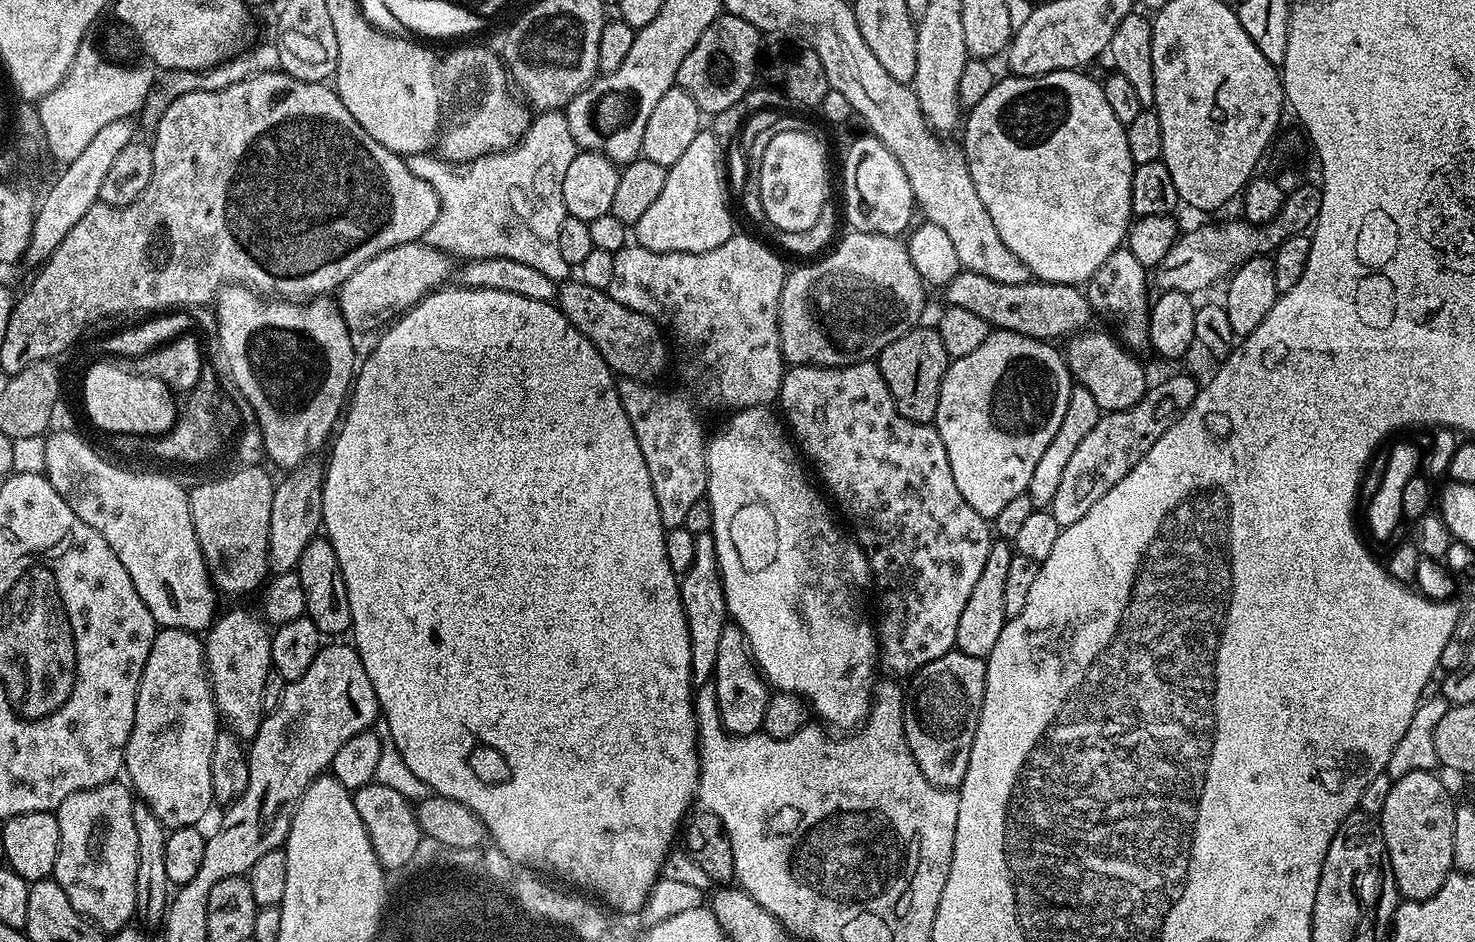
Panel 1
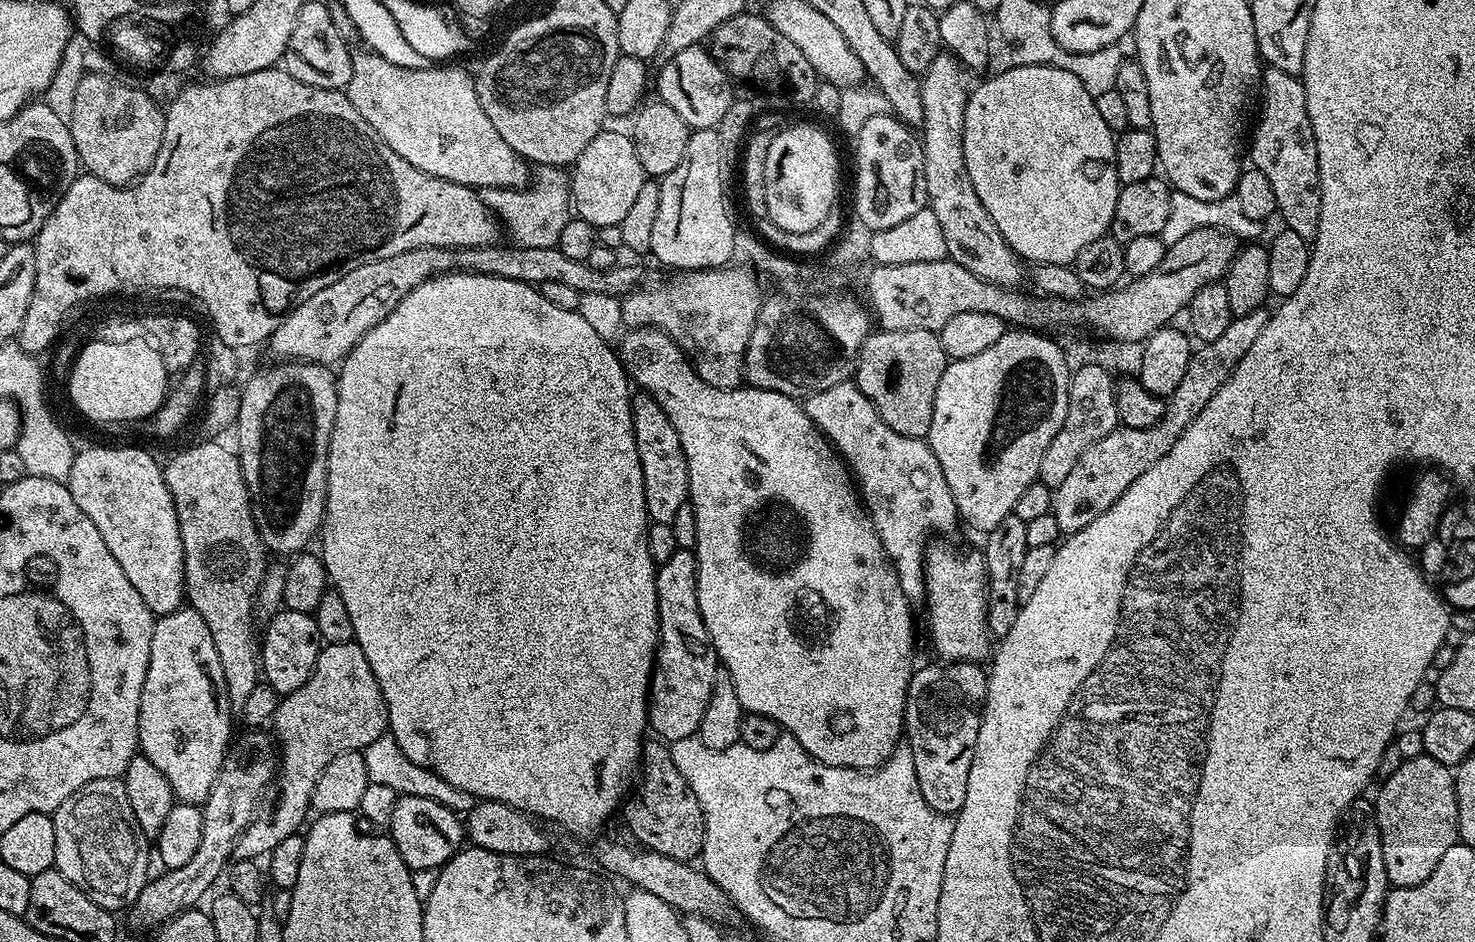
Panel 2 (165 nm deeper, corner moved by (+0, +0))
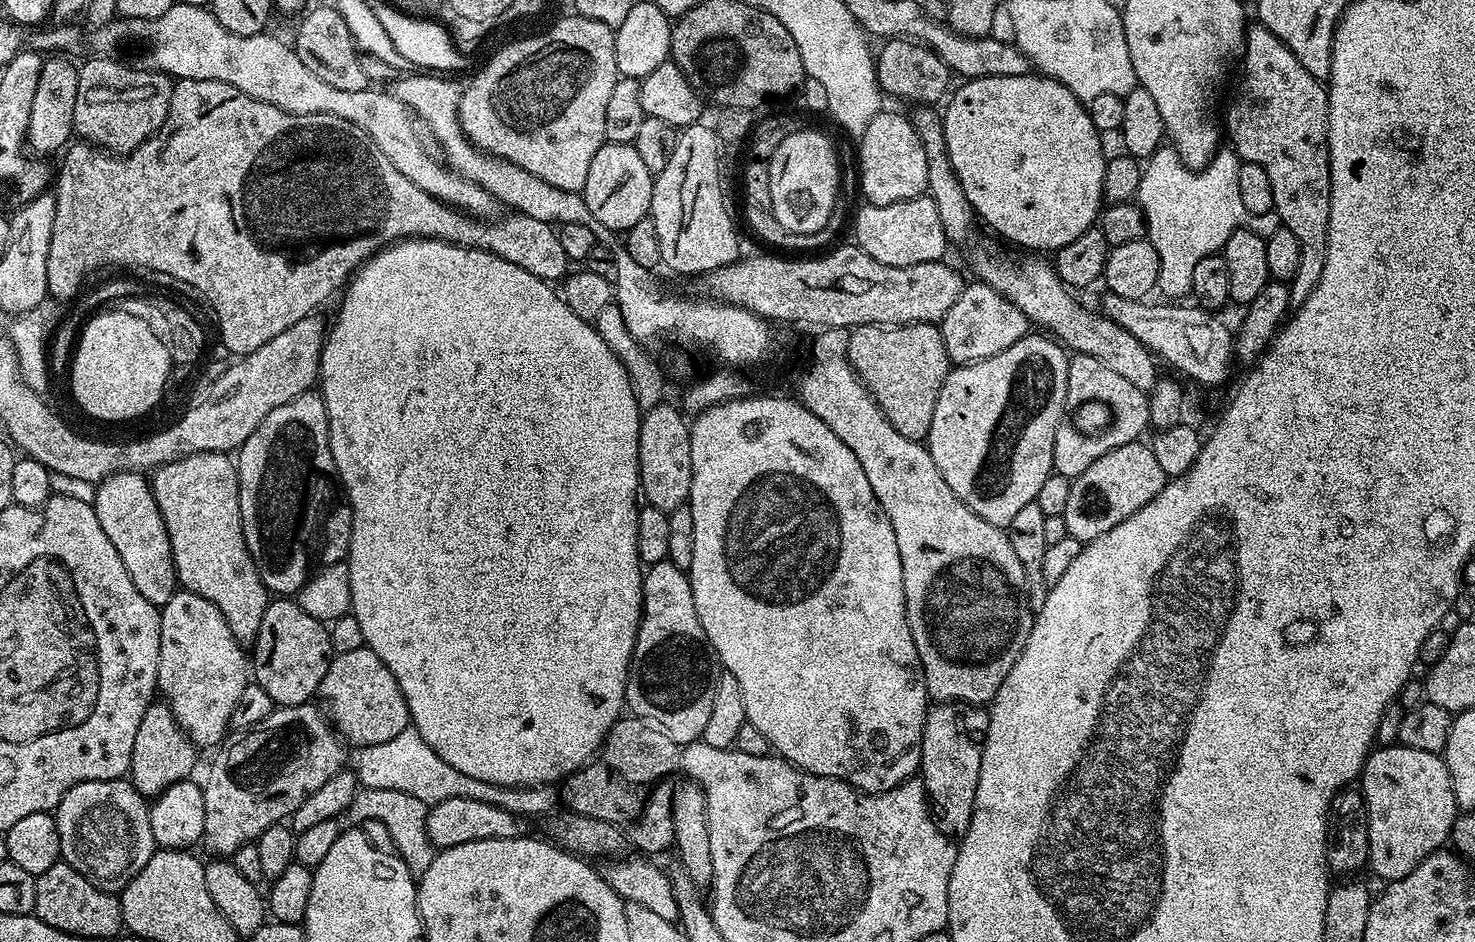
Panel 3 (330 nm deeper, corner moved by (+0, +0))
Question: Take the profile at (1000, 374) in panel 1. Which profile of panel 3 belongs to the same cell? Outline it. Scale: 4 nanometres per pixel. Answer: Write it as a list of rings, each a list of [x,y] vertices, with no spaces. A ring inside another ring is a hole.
[[[1035,334],[1023,336],[1018,342],[1014,342],[1014,346],[1010,346],[1010,350],[1002,350],[1002,354],[994,354],[990,358],[979,360],[973,364],[961,364],[953,367],[948,373],[946,382],[942,382],[938,402],[934,406],[934,422],[930,422],[930,434],[926,441],[928,452],[933,456],[938,470],[941,471],[942,478],[946,480],[946,486],[950,486],[950,489],[954,490],[954,494],[970,510],[974,510],[974,514],[978,514],[986,522],[1002,529],[1007,529],[1008,523],[1017,516],[1018,510],[1022,510],[1022,506],[1035,501],[1038,490],[1042,490],[1042,482],[1046,482],[1046,478],[1053,475],[1054,472],[1052,467],[1054,462],[1054,434],[1058,430],[1060,417],[1064,414],[1064,399],[1068,389],[1069,357],[1066,355],[1065,349],[1055,339],[1044,334],[1036,335],[1040,336],[1035,336]]]

